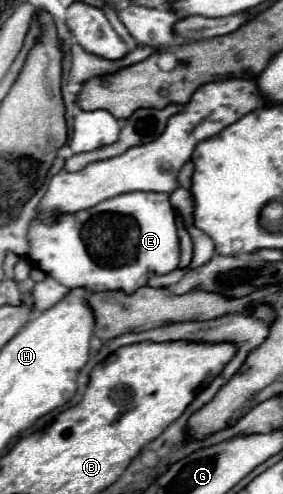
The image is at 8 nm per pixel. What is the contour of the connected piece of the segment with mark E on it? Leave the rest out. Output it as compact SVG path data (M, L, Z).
M133 191L105 199L87 211L67 215L67 219L61 219L59 223L55 223L55 227L43 227L43 223L35 223L33 219L29 227L29 261L69 289L83 287L87 291L125 291L127 295L131 295L139 287L147 285L149 273L165 275L179 267L181 249L175 217L177 215L169 203L169 193Z

